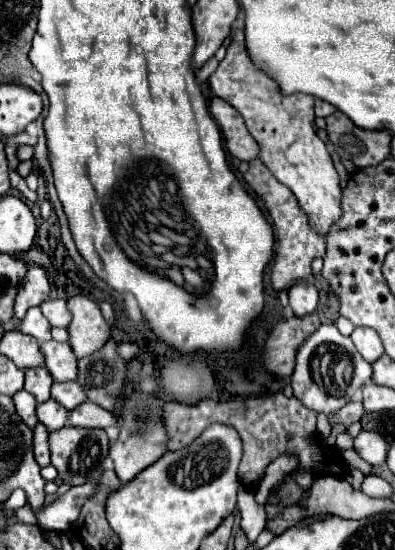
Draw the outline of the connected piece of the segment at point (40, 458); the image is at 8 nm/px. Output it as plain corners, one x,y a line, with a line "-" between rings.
36,424
34,428
34,458
40,466
50,464
50,450
48,450
48,430
44,424

